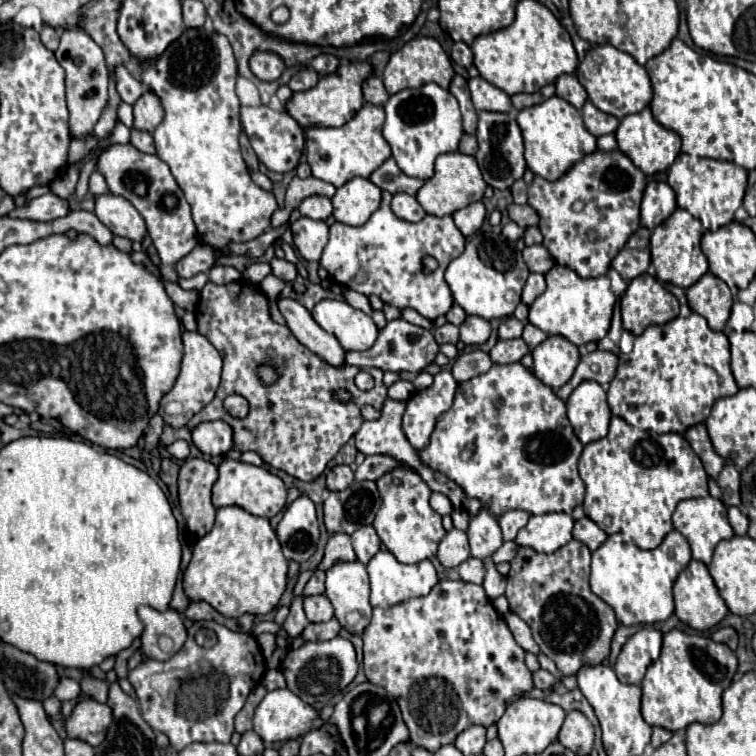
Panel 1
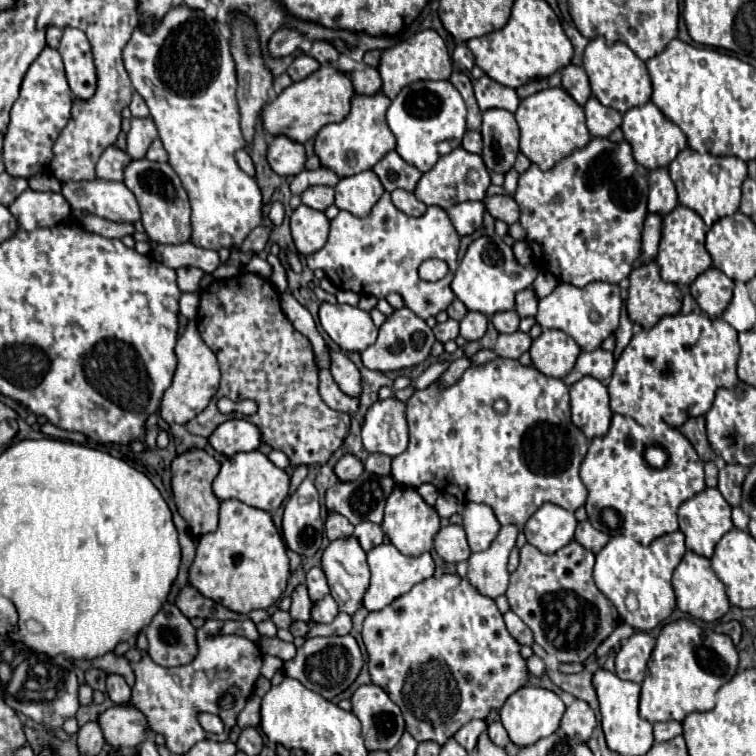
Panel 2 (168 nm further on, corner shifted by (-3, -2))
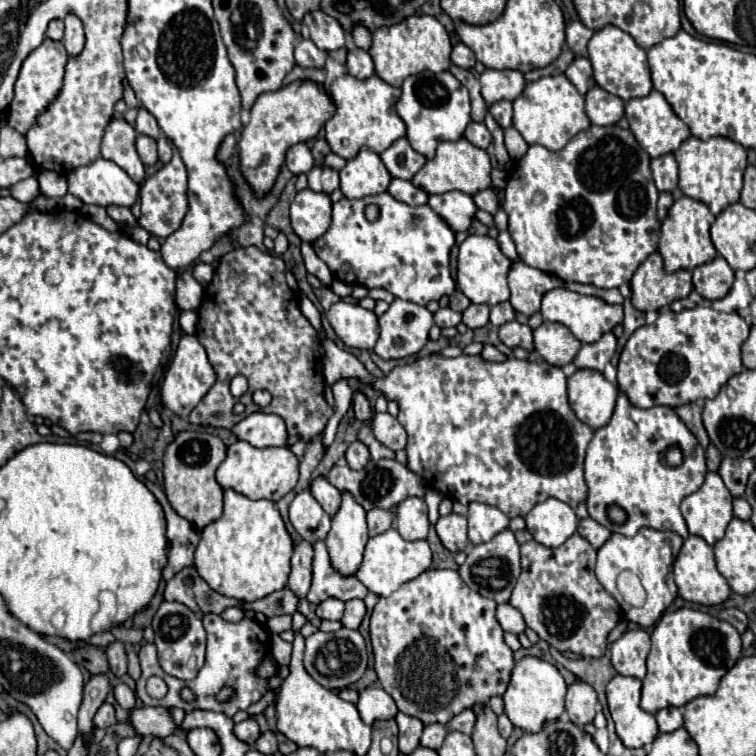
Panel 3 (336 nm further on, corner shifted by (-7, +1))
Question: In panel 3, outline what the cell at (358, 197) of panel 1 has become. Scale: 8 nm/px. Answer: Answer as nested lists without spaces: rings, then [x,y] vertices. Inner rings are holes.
[[[361,149],[355,159],[347,161],[339,175],[341,191],[347,199],[363,199],[367,195],[385,193],[391,183],[391,175],[381,157],[369,149]]]

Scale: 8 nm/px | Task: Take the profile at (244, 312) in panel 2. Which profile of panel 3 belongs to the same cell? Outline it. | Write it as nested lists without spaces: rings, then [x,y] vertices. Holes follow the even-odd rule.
[[[239,247],[233,253],[225,255],[213,275],[213,281],[205,287],[205,297],[199,309],[199,323],[197,323],[197,337],[201,345],[205,347],[215,371],[217,371],[217,383],[213,389],[201,399],[201,403],[191,411],[189,423],[201,425],[201,427],[225,427],[237,424],[245,417],[259,411],[261,407],[253,403],[253,391],[267,389],[271,393],[271,403],[263,407],[263,413],[279,415],[285,421],[287,433],[291,437],[299,437],[303,441],[317,439],[329,417],[333,417],[333,407],[323,397],[323,363],[319,355],[319,339],[311,323],[305,319],[305,315],[299,311],[299,299],[297,295],[287,287],[285,283],[285,263],[279,257],[271,257],[257,247]],[[235,375],[245,375],[249,381],[249,391],[241,397],[241,403],[245,405],[245,412],[235,415],[231,411],[231,405],[235,405],[239,399],[231,397],[229,393],[229,381]]]

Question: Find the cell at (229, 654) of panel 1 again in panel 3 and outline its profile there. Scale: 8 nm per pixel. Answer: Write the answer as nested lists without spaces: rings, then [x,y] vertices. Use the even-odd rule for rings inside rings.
[[[207,613],[203,617],[203,625],[205,625],[205,631],[207,631],[207,657],[205,657],[205,665],[199,669],[197,677],[191,679],[191,681],[183,681],[183,679],[167,675],[161,669],[159,661],[157,661],[157,649],[155,649],[155,645],[143,643],[143,647],[139,651],[139,661],[141,661],[141,671],[143,673],[141,673],[141,679],[137,681],[137,691],[135,691],[137,697],[143,701],[143,705],[159,705],[159,707],[173,705],[173,707],[183,709],[185,713],[203,709],[203,711],[215,711],[215,713],[225,713],[227,717],[233,717],[237,711],[243,711],[251,703],[257,703],[261,699],[261,695],[267,691],[267,681],[255,677],[253,675],[253,667],[257,663],[261,663],[263,657],[269,651],[269,629],[265,629],[263,625],[259,625],[253,619],[243,619],[239,623],[227,623],[225,619],[221,619],[221,615],[215,615],[215,613]],[[153,675],[161,677],[167,683],[167,687],[169,687],[169,693],[163,699],[149,697],[149,693],[145,689],[147,679],[153,677]],[[181,685],[187,685],[187,687],[191,687],[195,691],[197,699],[193,703],[181,701],[181,697],[179,697]],[[223,685],[231,685],[235,689],[235,697],[231,701],[227,701],[227,703],[217,703],[215,693]]]

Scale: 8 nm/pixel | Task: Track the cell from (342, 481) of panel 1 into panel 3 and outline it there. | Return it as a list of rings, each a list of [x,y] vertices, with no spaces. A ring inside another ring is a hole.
[[[353,441],[345,453],[345,459],[351,469],[363,469],[369,461],[369,449],[361,441]]]

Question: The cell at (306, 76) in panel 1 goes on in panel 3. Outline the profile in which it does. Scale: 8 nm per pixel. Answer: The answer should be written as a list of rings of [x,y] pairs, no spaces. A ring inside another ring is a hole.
[[[301,39],[295,45],[295,63],[303,69],[323,69],[327,53],[317,49],[311,39]]]

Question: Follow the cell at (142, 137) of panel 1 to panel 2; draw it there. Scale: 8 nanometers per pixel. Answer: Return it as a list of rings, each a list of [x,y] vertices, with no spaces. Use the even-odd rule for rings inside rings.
[[[159,138],[153,140],[153,144],[151,144],[149,152],[147,152],[147,160],[151,160],[151,162],[167,162],[169,160],[169,156],[167,156],[167,152],[165,152]]]

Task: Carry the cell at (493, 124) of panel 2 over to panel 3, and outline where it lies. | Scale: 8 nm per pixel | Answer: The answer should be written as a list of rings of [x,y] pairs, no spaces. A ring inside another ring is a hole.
[[[497,101],[497,103],[493,103],[489,107],[489,113],[495,117],[495,121],[497,121],[497,125],[501,129],[509,129],[513,125],[511,123],[511,119],[513,119],[513,105],[509,101]]]

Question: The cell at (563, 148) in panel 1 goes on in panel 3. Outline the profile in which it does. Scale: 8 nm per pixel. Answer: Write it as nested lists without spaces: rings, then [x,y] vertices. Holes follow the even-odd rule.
[[[561,73],[557,77],[541,77],[541,81],[527,83],[519,99],[513,101],[513,127],[529,145],[543,145],[549,151],[563,149],[581,129],[589,129],[591,121],[585,115],[585,99],[573,83]]]

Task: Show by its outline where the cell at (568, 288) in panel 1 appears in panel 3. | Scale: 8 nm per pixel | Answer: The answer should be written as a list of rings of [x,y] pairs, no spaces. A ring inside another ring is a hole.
[[[563,287],[553,289],[543,295],[543,305],[541,305],[541,315],[545,321],[557,321],[571,329],[571,333],[581,341],[581,343],[595,343],[599,341],[605,333],[609,333],[615,325],[623,323],[623,307],[615,303],[607,303],[597,295],[581,295],[575,291],[567,291]]]

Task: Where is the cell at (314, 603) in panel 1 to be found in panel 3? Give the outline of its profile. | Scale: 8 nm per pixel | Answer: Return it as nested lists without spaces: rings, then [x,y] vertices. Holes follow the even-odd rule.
[[[329,597],[329,599],[325,599],[323,603],[317,605],[317,617],[329,619],[329,621],[339,621],[343,617],[343,609],[345,609],[343,601]]]

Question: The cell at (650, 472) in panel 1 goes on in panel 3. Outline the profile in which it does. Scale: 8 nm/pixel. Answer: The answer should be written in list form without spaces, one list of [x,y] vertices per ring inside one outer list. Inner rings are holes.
[[[619,393],[615,413],[609,421],[609,425],[595,431],[585,457],[585,481],[589,485],[587,495],[587,509],[589,515],[605,525],[613,533],[621,533],[625,537],[635,535],[641,527],[651,527],[659,531],[675,531],[683,539],[689,535],[685,519],[681,515],[681,501],[683,497],[695,493],[707,475],[705,467],[705,449],[701,449],[699,441],[693,437],[693,433],[685,427],[685,423],[677,417],[677,413],[669,407],[653,407],[653,409],[637,409],[629,405],[627,397]],[[669,447],[679,447],[683,453],[683,463],[677,467],[665,465],[665,451]]]

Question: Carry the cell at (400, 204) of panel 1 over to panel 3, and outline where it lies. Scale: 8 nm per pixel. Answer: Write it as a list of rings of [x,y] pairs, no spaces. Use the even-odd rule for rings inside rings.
[[[393,179],[389,189],[387,189],[397,201],[403,201],[407,205],[425,205],[429,201],[429,195],[423,189],[417,189],[411,181],[403,181],[403,179]]]

